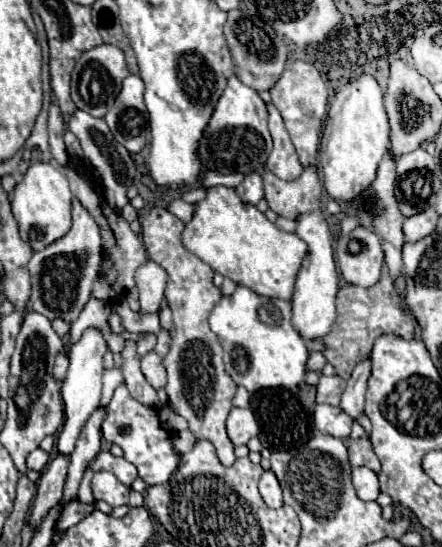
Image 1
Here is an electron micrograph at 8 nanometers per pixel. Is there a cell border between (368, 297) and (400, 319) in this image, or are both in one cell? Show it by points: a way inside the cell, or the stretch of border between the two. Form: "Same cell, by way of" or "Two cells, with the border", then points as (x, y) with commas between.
Same cell, by way of (384, 306)

